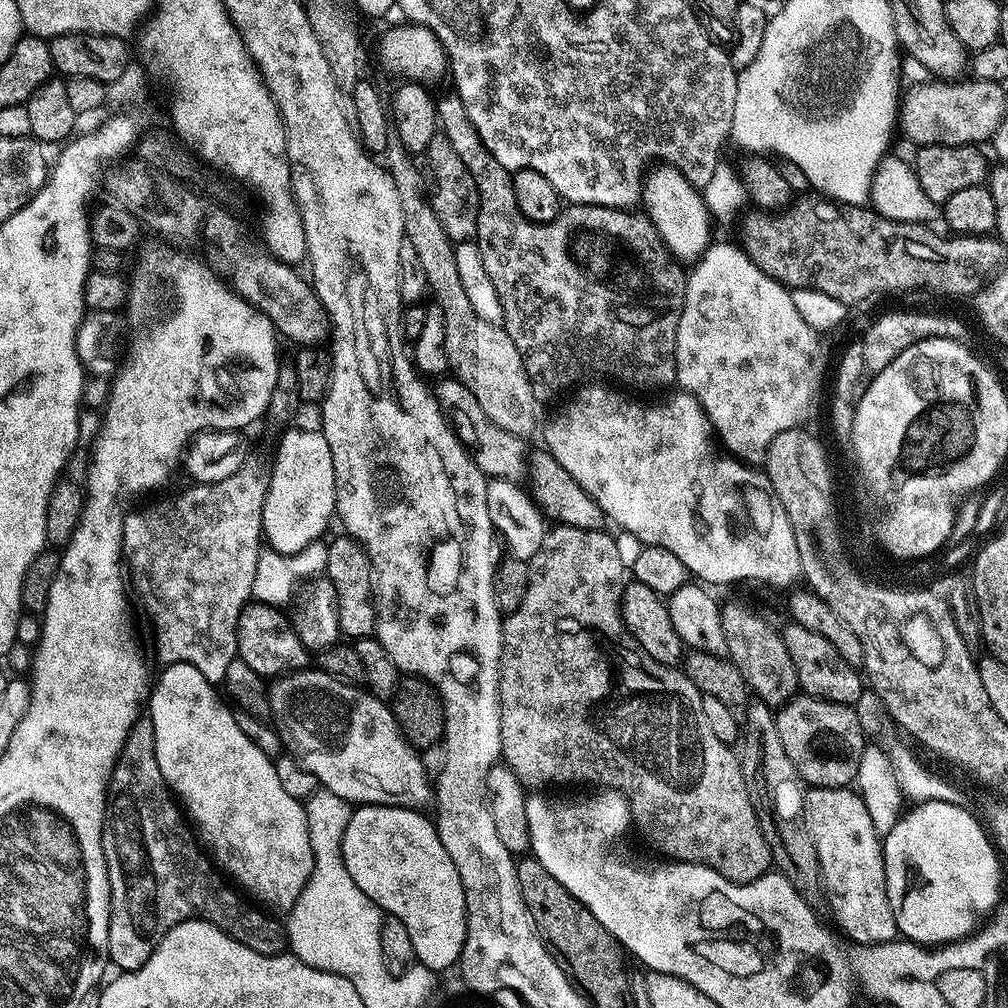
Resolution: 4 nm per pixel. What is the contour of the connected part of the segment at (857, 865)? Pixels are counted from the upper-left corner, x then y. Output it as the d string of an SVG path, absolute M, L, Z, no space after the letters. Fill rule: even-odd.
M815 786L805 793L805 801L809 803L809 835L812 842L820 844L814 854L824 856L818 868L824 878L822 886L826 900L836 900L829 911L840 912L833 921L860 946L894 940L898 933L896 916L886 890L883 841L869 814L867 801L848 788ZM832 888L836 888L840 896L836 896Z

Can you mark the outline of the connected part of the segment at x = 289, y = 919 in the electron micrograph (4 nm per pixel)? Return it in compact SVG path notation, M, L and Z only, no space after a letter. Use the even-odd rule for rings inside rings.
M313 844L311 850L315 854L315 866L312 867L310 878L305 881L302 894L297 896L295 906L286 916L287 943L291 953L306 965L340 975L354 986L388 984L391 967L380 968L380 964L387 961L381 948L383 913L350 877L342 854L336 852L336 844Z

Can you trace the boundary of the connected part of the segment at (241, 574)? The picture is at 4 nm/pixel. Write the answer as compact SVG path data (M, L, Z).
M236 476L226 478L222 482L213 484L193 483L192 488L156 504L153 508L140 508L137 512L129 511L124 518L124 547L122 559L126 565L126 576L130 581L130 592L134 597L134 604L144 611L148 624L152 627L152 644L156 647L156 656L164 666L191 666L200 671L200 676L208 680L209 685L223 685L226 678L226 669L230 662L238 658L236 651L236 635L238 634L238 618L242 610L253 599L252 574L254 571L254 558L262 550L262 544L256 540L236 540Z

